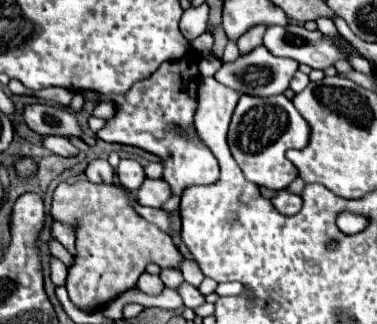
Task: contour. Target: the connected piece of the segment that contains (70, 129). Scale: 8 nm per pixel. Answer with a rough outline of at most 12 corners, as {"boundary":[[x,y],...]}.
{"boundary":[[25,105],[23,121],[39,135],[73,135],[85,141],[71,111]]}

